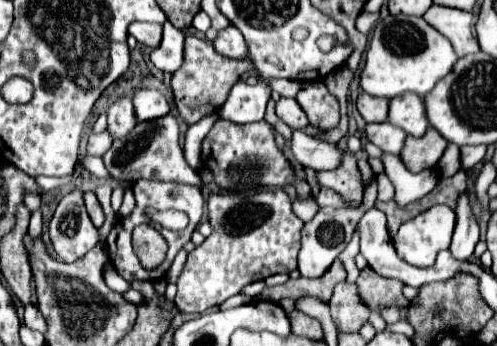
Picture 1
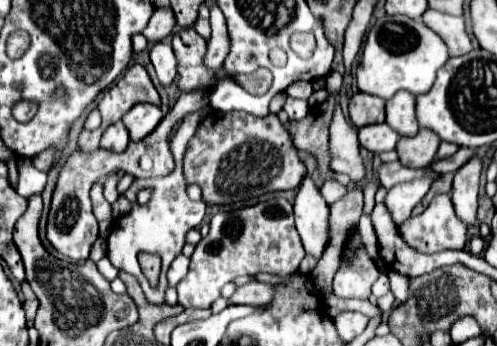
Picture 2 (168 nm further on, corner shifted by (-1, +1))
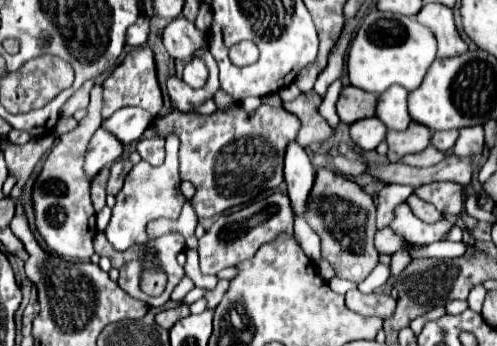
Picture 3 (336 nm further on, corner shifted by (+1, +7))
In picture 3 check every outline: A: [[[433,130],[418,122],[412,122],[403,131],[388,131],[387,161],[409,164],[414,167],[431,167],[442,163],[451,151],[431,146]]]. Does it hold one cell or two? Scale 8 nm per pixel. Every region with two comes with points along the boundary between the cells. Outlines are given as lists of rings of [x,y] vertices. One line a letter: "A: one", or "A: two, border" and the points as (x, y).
A: two, border (430, 145), (420, 151), (406, 155), (399, 161)

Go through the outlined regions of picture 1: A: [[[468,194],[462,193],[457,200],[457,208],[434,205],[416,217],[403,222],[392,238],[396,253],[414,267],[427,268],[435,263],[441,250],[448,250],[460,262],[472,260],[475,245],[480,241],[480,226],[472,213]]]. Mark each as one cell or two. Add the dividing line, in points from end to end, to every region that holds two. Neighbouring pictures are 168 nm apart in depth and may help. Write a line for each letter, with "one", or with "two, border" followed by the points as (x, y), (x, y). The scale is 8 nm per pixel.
A: two, border (455, 210), (455, 224), (448, 249)

